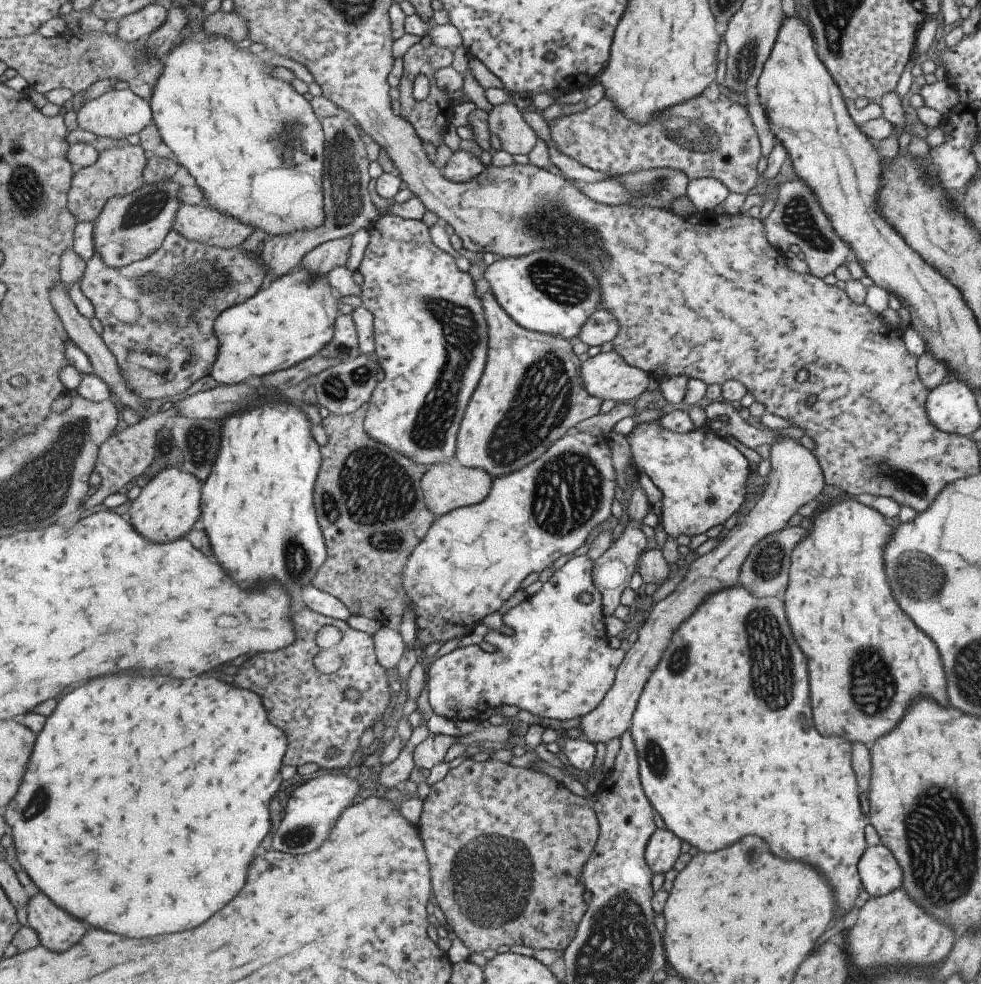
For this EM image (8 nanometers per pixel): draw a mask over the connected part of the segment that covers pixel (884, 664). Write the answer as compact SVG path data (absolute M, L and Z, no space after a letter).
M845 500L835 505L821 506L815 513L814 524L811 532L799 543L793 547L790 554L790 565L788 566L789 584L783 596L783 604L785 604L785 620L791 628L791 636L797 642L797 646L801 648L805 662L807 662L807 676L809 676L809 698L811 698L811 712L813 712L813 724L817 726L817 732L821 732L821 736L841 736L847 742L861 742L862 745L870 748L871 744L893 730L893 726L897 726L903 715L908 711L909 702L913 698L923 696L947 706L947 696L945 696L945 675L941 660L937 656L937 650L933 646L933 642L929 637L915 628L915 624L911 620L907 620L901 610L895 606L891 592L889 592L889 584L883 576L883 560L881 560L881 548L883 548L886 540L893 533L893 530L885 524L882 516L872 509L869 504L860 501Z

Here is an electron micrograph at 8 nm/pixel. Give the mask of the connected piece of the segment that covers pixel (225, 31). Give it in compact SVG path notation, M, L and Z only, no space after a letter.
M220 10L204 21L203 30L209 37L225 37L235 43L249 38L247 21L235 10L229 13Z

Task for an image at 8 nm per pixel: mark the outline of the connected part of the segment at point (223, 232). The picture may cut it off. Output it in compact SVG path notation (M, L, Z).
M209 204L181 205L173 229L188 241L222 249L240 246L255 230L240 220L228 217Z

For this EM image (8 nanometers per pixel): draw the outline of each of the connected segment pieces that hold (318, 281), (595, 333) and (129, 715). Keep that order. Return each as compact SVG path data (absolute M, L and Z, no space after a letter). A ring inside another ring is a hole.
M299 266L288 275L275 278L267 289L259 291L252 299L228 308L215 324L220 351L209 375L220 385L236 385L247 379L261 378L287 370L310 356L319 354L320 350L334 339L336 333L336 320L341 305L334 296L335 292L320 273L305 271Z
M597 307L590 318L580 328L575 340L587 346L600 346L616 335L617 321L605 309Z
M109 676L87 682L67 694L55 714L49 718L45 732L39 734L31 762L20 784L19 792L2 811L8 821L13 846L21 868L57 906L71 912L79 920L127 938L155 938L163 934L183 932L205 924L221 908L225 908L245 886L257 848L273 832L269 804L281 788L281 766L288 751L285 731L271 724L262 698L250 690L219 682L217 678L197 678L197 712L195 712L195 678L143 678L143 676Z

